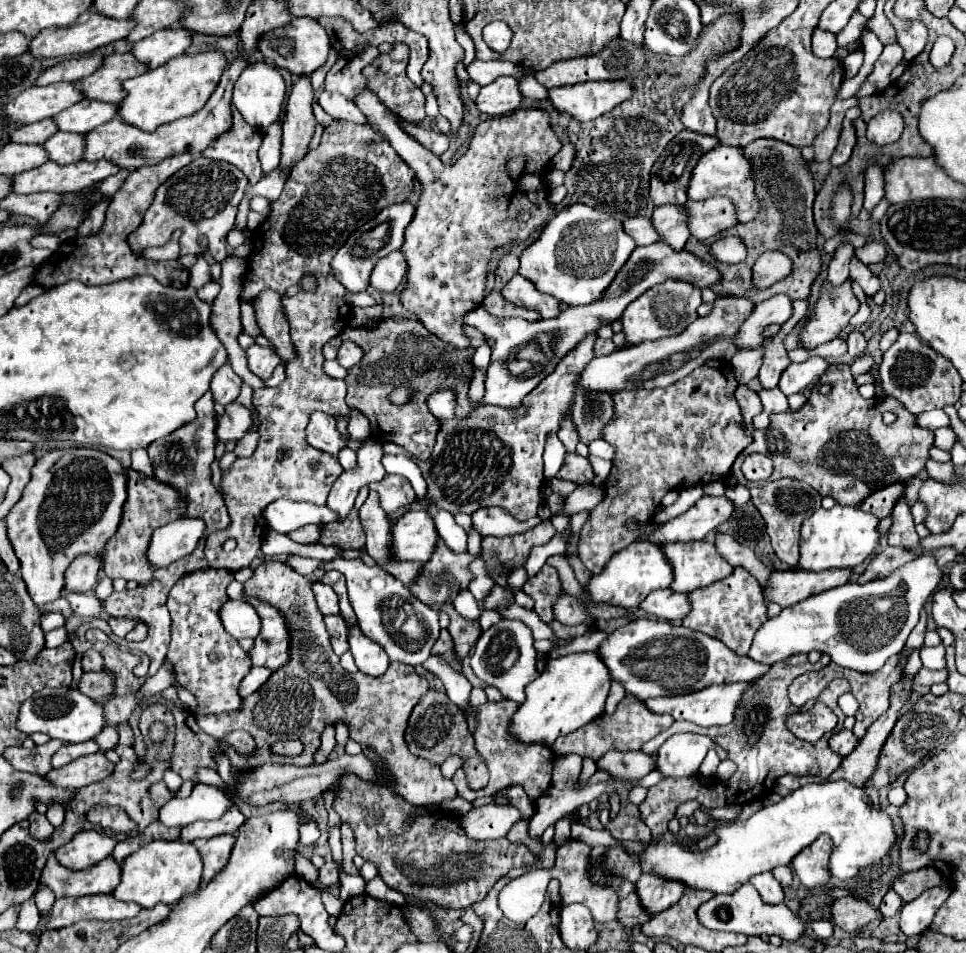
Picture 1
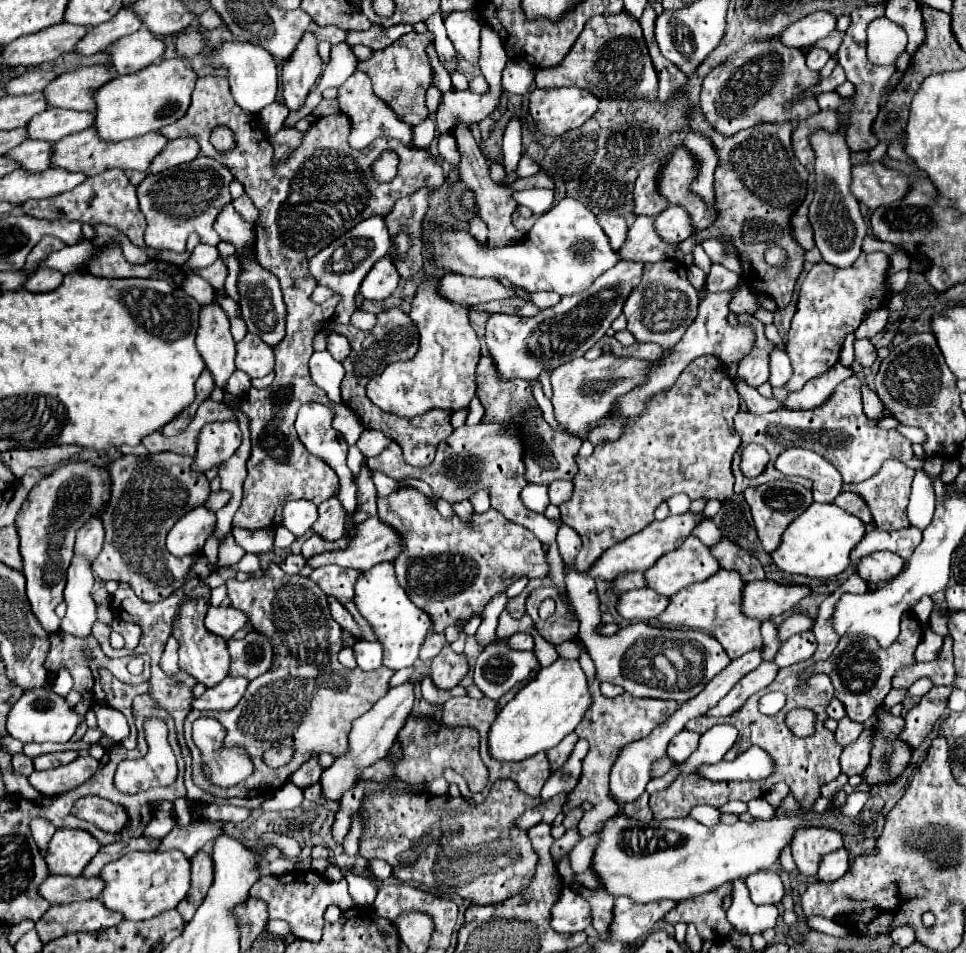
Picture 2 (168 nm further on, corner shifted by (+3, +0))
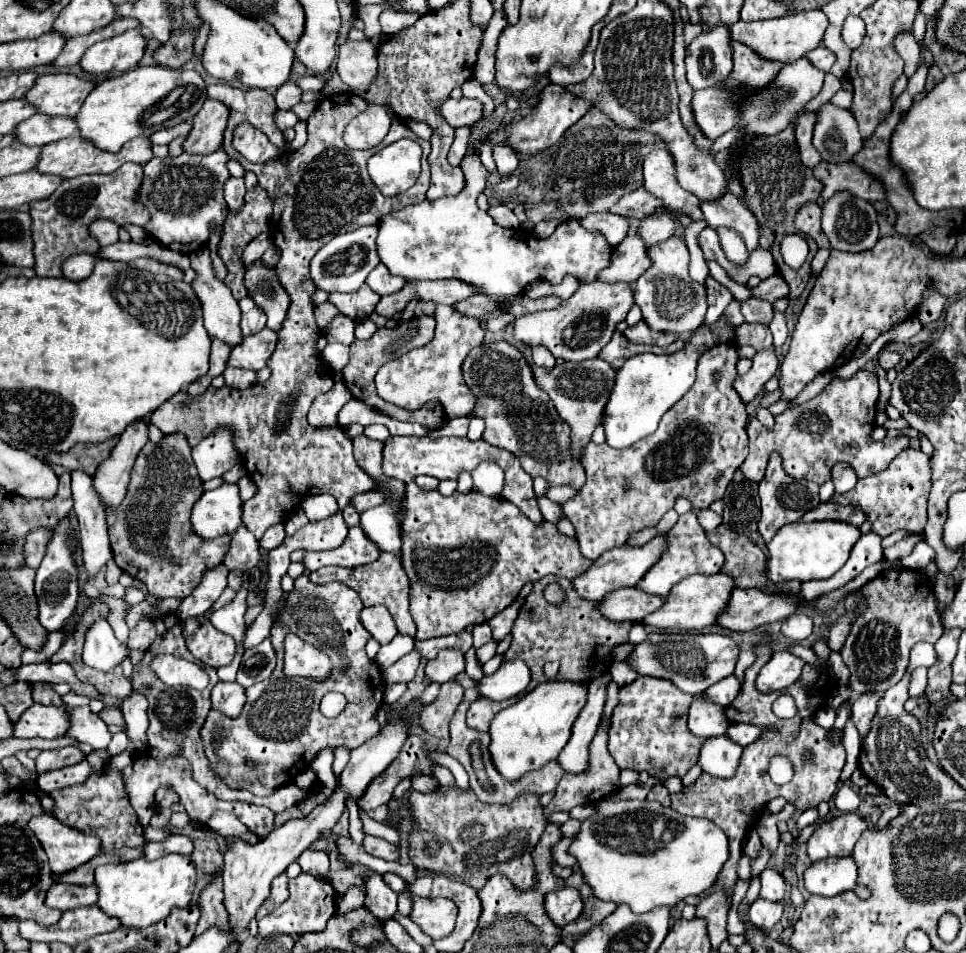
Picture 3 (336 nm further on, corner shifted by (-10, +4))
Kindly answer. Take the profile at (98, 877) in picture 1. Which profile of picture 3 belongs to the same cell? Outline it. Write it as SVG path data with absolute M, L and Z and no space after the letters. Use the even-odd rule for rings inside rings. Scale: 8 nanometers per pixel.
M53 884L47 890L45 904L49 908L57 908L61 912L93 906L97 902L97 888L95 886L75 886L75 884Z

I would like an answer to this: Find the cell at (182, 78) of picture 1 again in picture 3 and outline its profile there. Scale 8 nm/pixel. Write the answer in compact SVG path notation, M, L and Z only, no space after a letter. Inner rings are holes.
M145 66L145 68L135 68L129 70L121 76L113 76L103 80L101 84L97 84L91 94L87 96L87 100L83 102L79 114L75 116L77 128L79 128L79 136L93 142L95 148L105 150L105 152L117 152L125 142L137 138L137 136L151 136L151 132L169 126L177 126L183 120L193 118L203 102L207 98L207 90L203 84L203 78L193 72L193 70L171 70L171 68L163 68L163 66Z

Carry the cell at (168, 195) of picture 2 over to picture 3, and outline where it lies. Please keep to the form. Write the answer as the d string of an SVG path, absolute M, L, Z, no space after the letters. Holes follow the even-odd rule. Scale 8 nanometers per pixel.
M223 148L203 156L183 152L175 158L151 158L143 166L145 176L139 192L143 206L151 214L145 232L159 244L183 254L203 248L211 234L209 222L217 220L223 224L227 216L227 204L223 200L223 182L229 178L227 160Z

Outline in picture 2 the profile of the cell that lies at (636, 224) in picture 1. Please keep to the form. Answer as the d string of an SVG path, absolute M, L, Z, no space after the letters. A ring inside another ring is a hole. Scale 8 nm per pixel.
M598 214L598 222L606 232L606 236L610 238L610 246L614 250L620 250L622 242L626 242L626 230L628 230L626 220L616 214Z

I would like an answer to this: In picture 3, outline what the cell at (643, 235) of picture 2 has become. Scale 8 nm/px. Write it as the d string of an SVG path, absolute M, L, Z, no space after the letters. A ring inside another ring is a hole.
M631 234L619 246L615 246L611 256L611 266L607 266L607 270L599 270L597 280L607 284L617 284L617 282L631 284L647 270L647 266L651 266L647 248L637 234Z

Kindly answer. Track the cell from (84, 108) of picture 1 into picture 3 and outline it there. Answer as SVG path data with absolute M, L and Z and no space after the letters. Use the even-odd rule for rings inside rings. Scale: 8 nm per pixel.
M35 114L15 128L15 140L25 146L45 146L73 134L77 134L77 124L65 116Z

